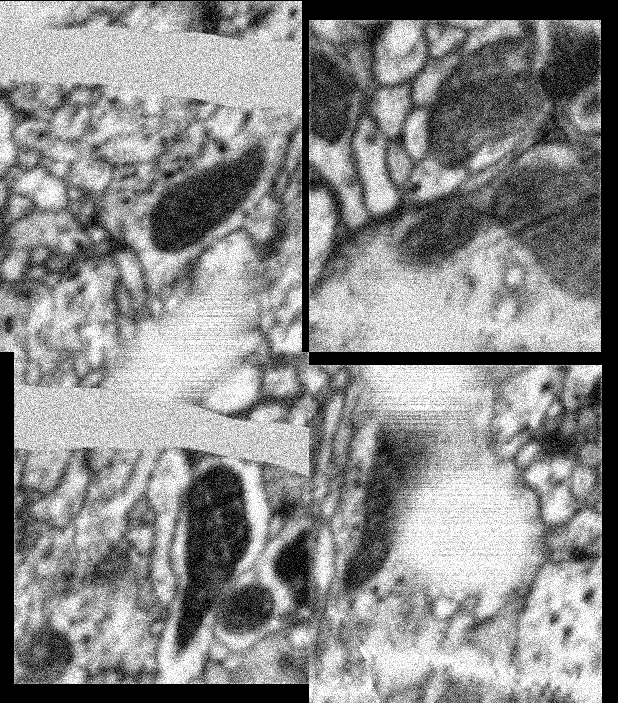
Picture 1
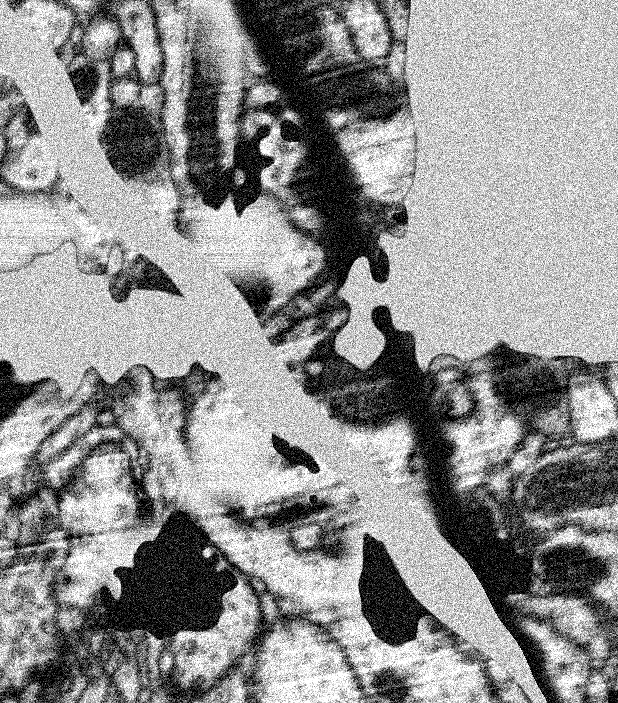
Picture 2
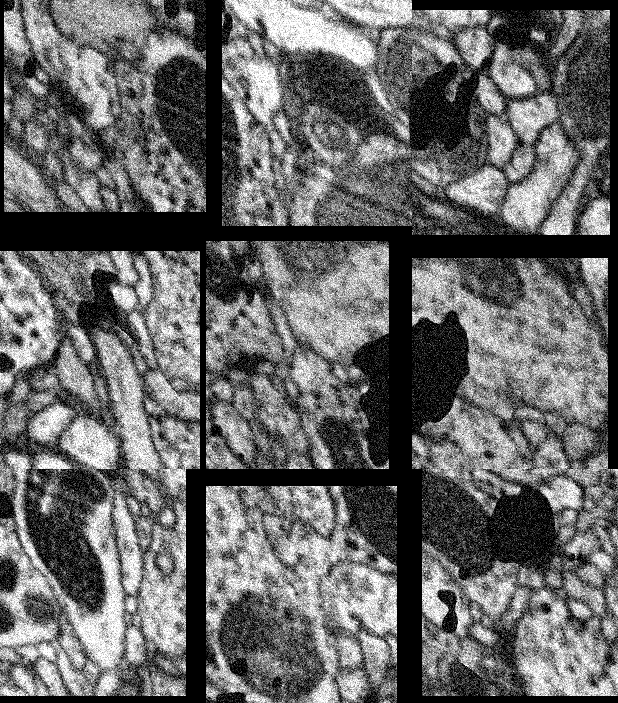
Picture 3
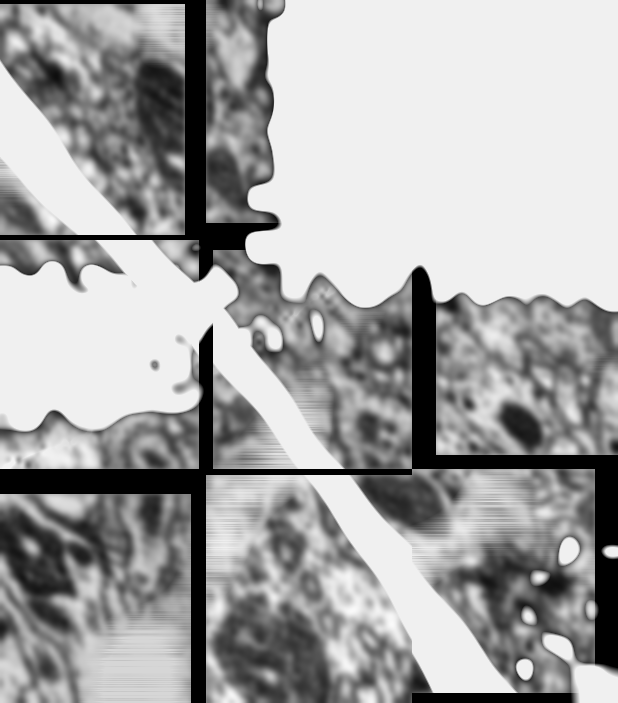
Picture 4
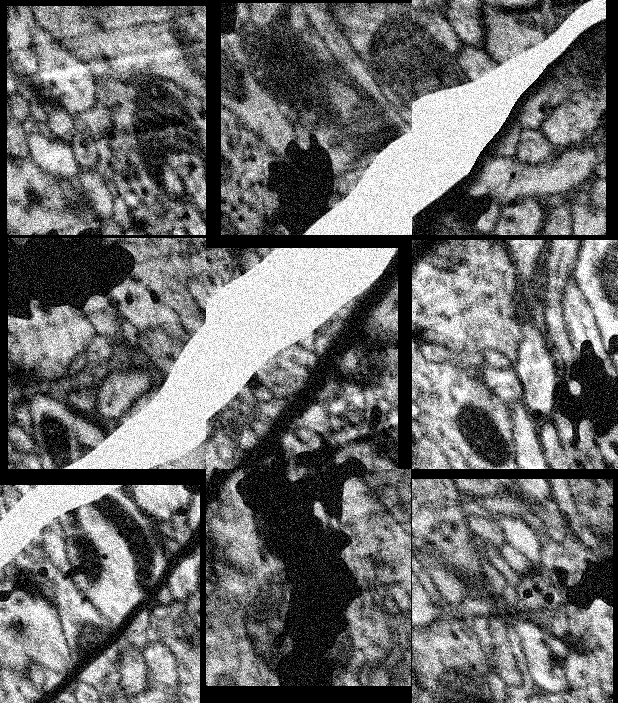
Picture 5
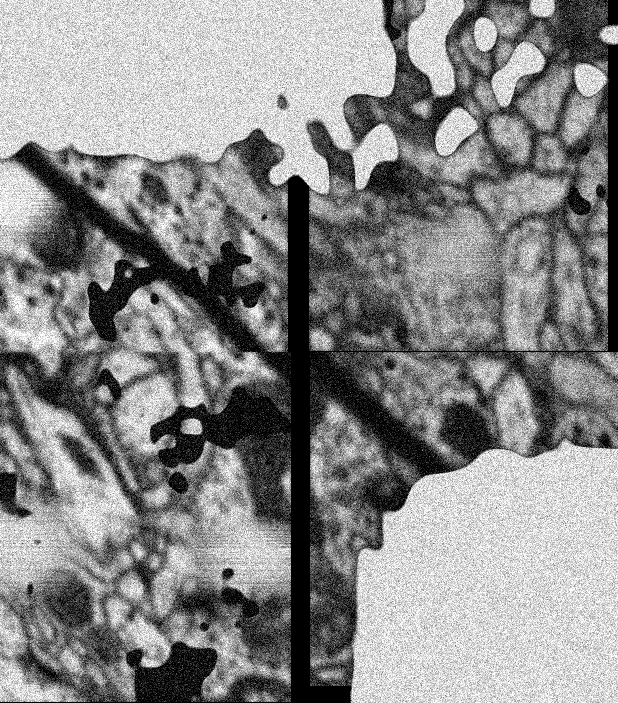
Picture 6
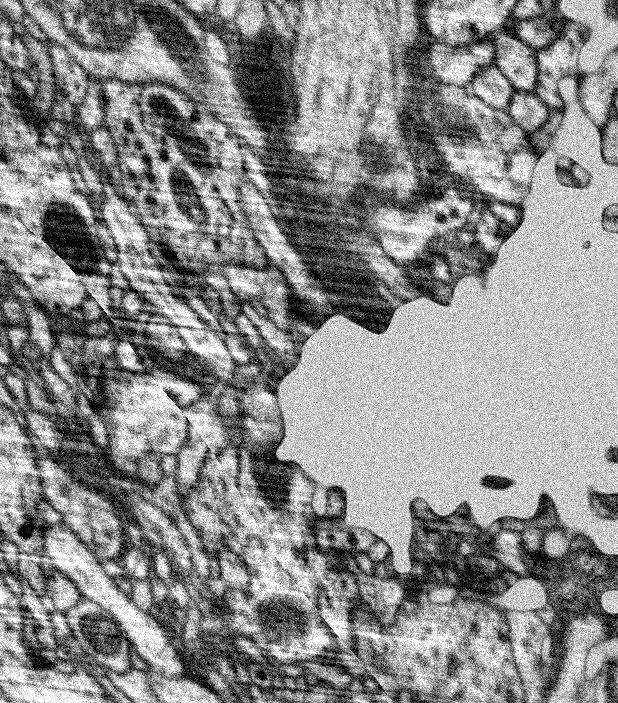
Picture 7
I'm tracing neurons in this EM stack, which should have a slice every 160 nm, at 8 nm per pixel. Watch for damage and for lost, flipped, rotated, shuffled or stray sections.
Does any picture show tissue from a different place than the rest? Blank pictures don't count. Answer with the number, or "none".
2

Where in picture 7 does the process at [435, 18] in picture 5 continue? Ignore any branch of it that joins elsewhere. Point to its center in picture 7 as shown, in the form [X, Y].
[489, 86]

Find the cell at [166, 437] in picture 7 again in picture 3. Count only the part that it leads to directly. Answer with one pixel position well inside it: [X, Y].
[95, 450]

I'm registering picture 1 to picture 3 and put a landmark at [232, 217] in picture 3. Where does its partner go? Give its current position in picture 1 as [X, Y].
[384, 527]

